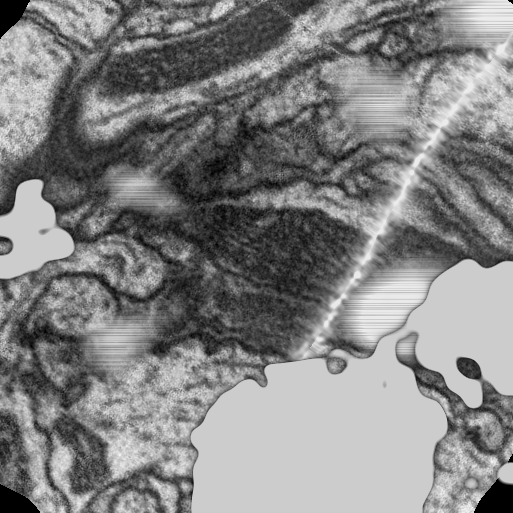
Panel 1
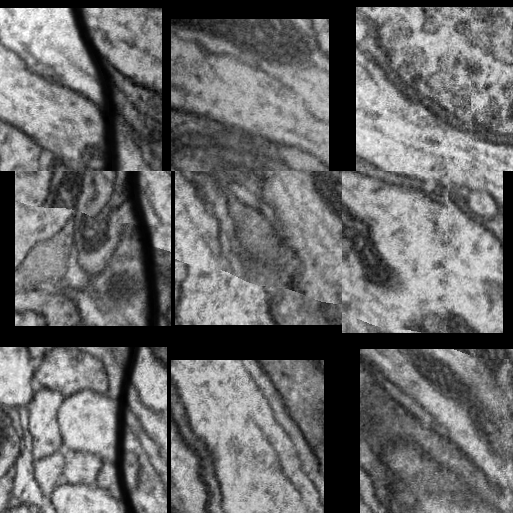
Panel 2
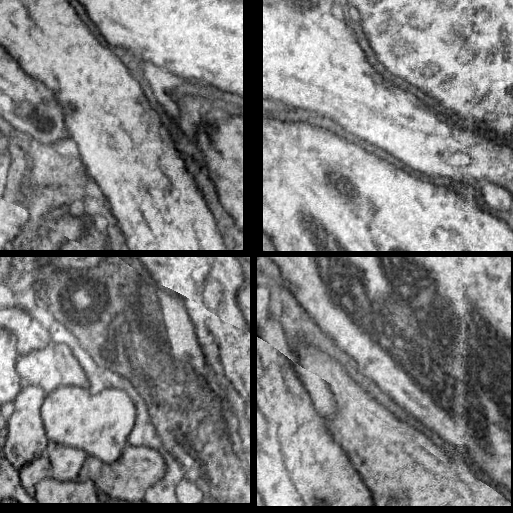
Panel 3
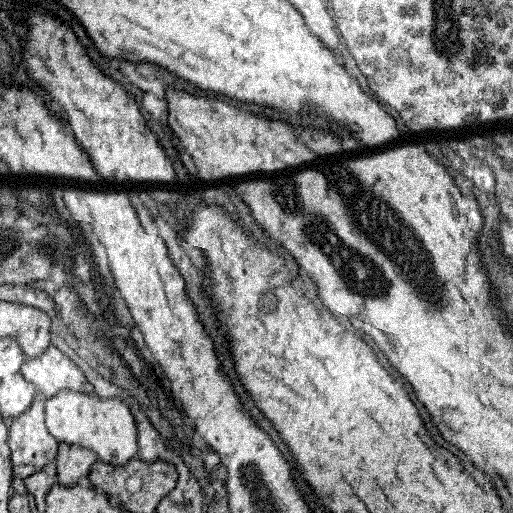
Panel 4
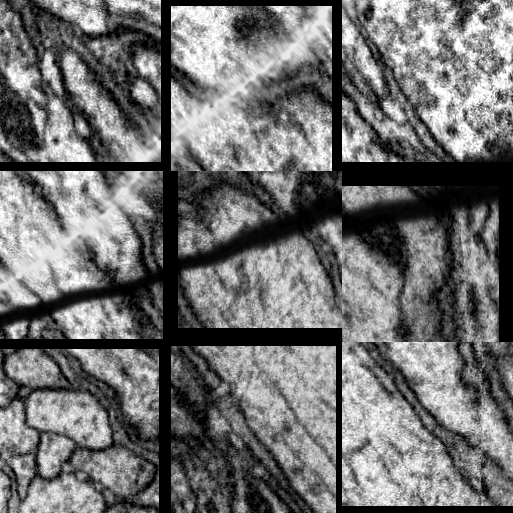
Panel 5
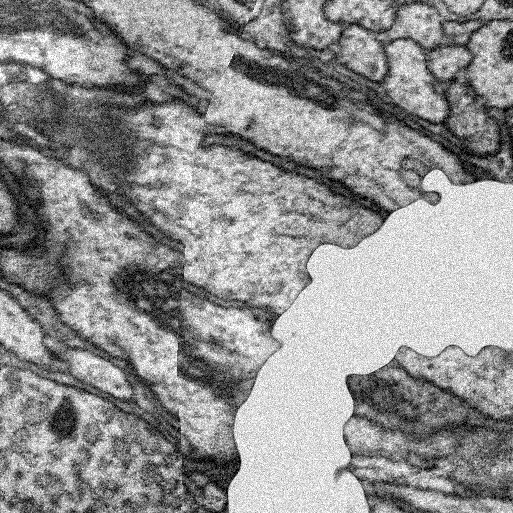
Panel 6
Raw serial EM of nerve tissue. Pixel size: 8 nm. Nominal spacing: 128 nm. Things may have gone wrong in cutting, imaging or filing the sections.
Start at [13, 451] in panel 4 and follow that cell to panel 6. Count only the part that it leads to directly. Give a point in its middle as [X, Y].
[418, 21]

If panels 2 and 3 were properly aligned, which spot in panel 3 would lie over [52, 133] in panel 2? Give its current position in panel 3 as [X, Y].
[29, 116]

